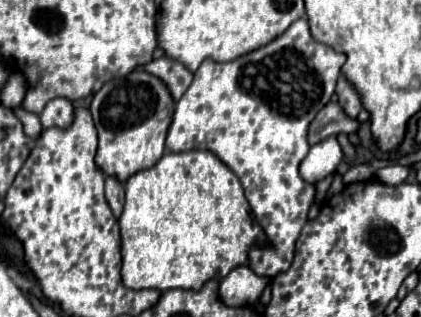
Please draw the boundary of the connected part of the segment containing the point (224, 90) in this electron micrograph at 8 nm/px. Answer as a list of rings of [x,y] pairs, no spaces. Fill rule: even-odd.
[[[297,19],[283,35],[279,35],[259,51],[247,53],[229,63],[205,59],[195,71],[193,83],[175,105],[173,121],[165,141],[166,150],[179,153],[191,149],[207,149],[215,153],[239,177],[251,211],[271,243],[271,247],[267,249],[253,247],[249,253],[249,267],[257,275],[275,277],[287,271],[293,263],[295,241],[303,225],[307,223],[309,207],[315,201],[315,185],[305,183],[299,175],[299,163],[309,151],[307,127],[335,93],[345,59],[345,53],[337,53],[311,37],[307,19]]]

